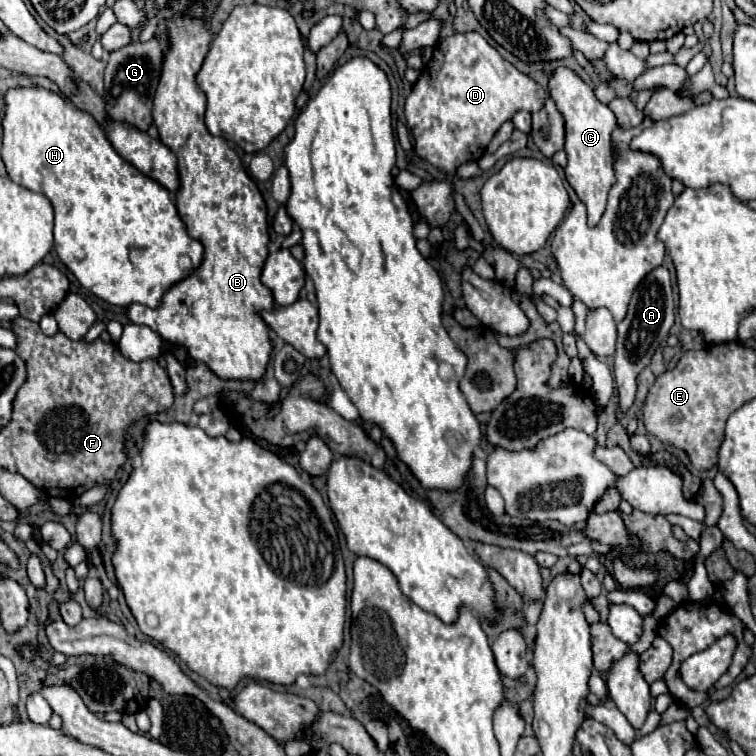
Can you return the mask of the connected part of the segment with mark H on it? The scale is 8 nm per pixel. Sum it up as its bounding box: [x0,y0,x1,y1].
[1,86,203,308]

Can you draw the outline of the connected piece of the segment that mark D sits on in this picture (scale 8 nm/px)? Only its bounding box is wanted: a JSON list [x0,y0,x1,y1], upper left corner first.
[405,32,545,228]

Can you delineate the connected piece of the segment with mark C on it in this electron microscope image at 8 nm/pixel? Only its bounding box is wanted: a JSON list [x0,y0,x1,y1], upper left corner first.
[549,68,617,228]

